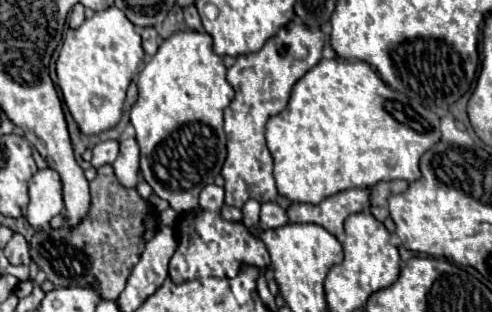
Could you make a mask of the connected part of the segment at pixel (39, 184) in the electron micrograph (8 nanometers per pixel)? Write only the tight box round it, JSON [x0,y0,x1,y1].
[26,168,64,228]

